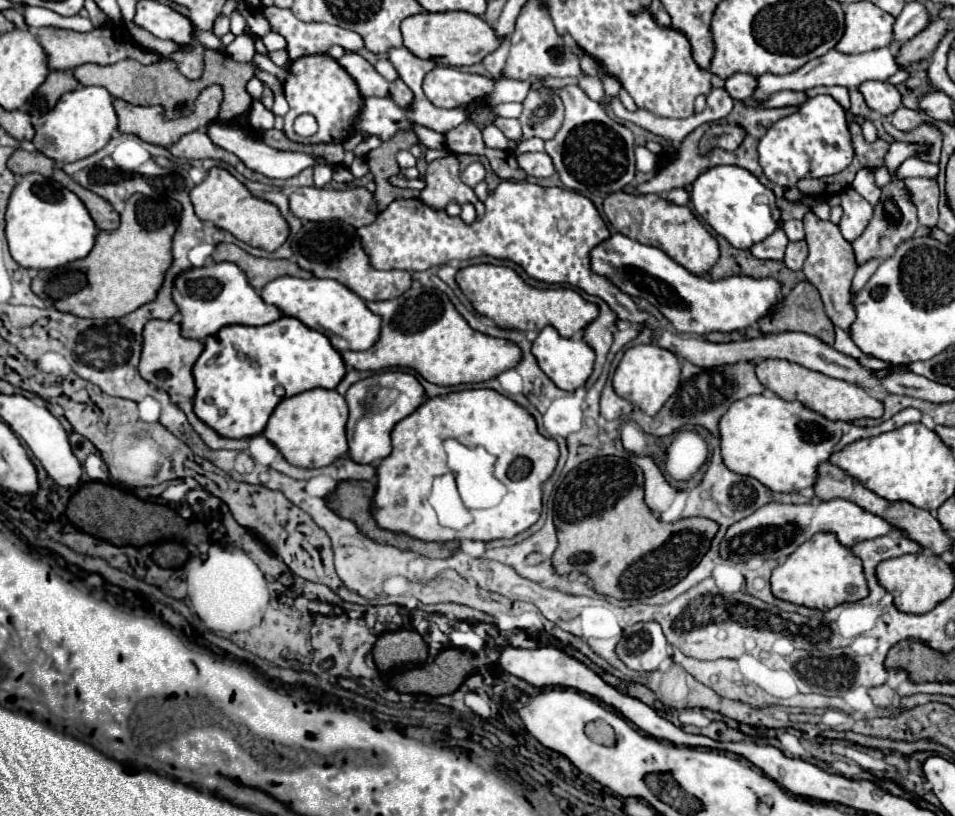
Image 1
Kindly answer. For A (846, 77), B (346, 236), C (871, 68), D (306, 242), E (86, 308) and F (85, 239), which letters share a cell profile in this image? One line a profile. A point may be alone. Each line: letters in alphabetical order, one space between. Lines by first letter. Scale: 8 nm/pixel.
A C
B D
E
F

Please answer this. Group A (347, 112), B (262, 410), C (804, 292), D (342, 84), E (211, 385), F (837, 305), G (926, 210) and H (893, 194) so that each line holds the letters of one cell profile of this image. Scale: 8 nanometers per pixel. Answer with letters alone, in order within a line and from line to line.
A D
B E
C
F
G
H

